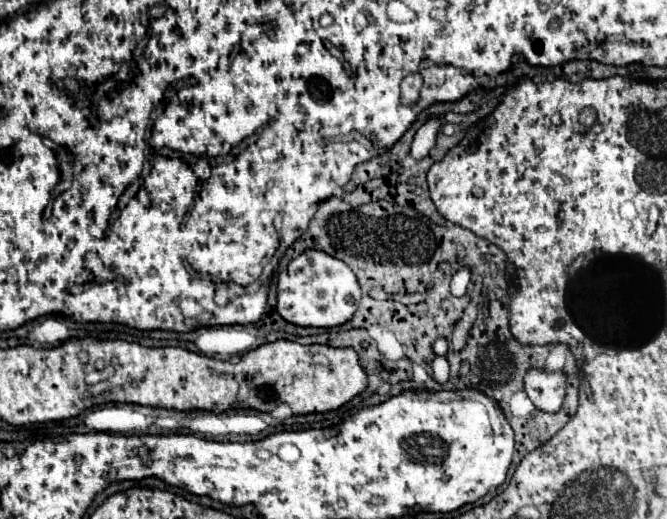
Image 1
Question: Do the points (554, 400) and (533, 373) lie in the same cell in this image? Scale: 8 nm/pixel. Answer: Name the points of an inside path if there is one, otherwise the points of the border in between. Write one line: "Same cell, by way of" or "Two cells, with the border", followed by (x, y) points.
Same cell, by way of (552, 397)

